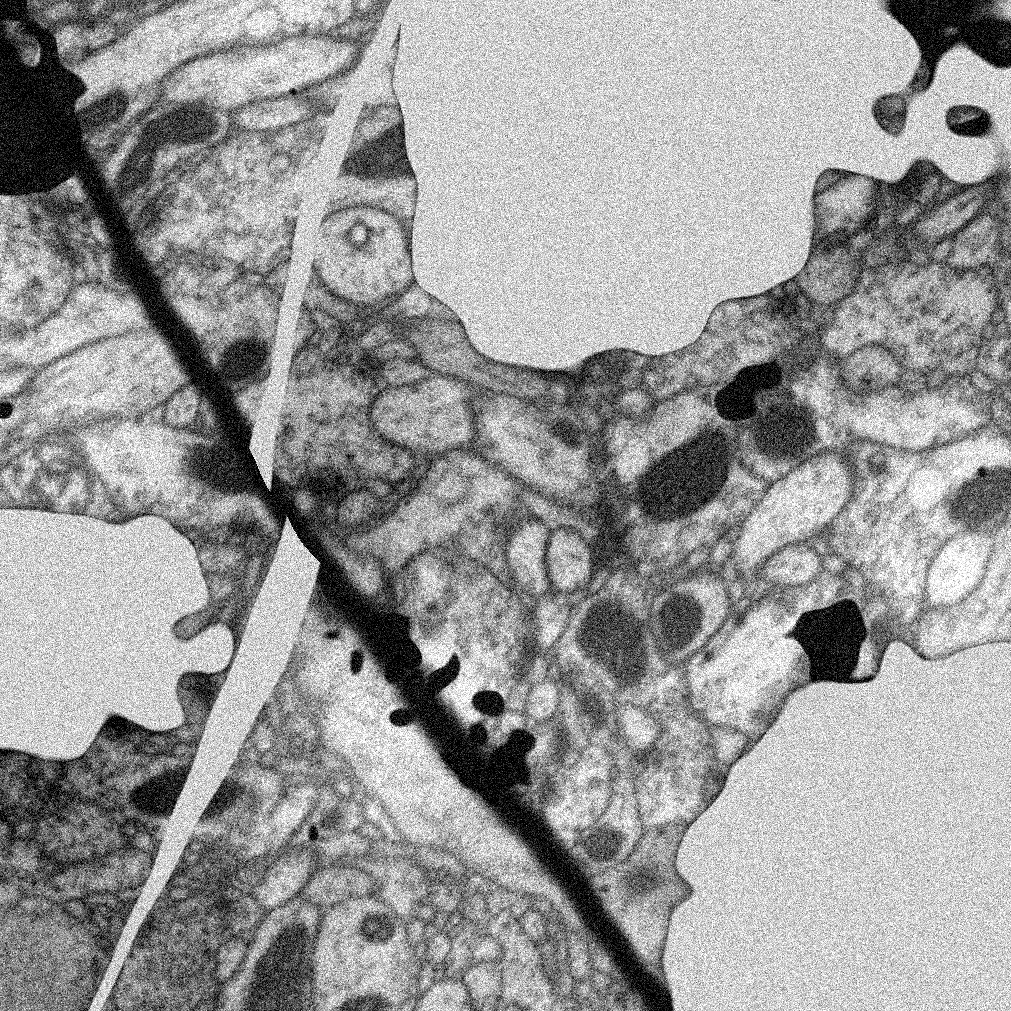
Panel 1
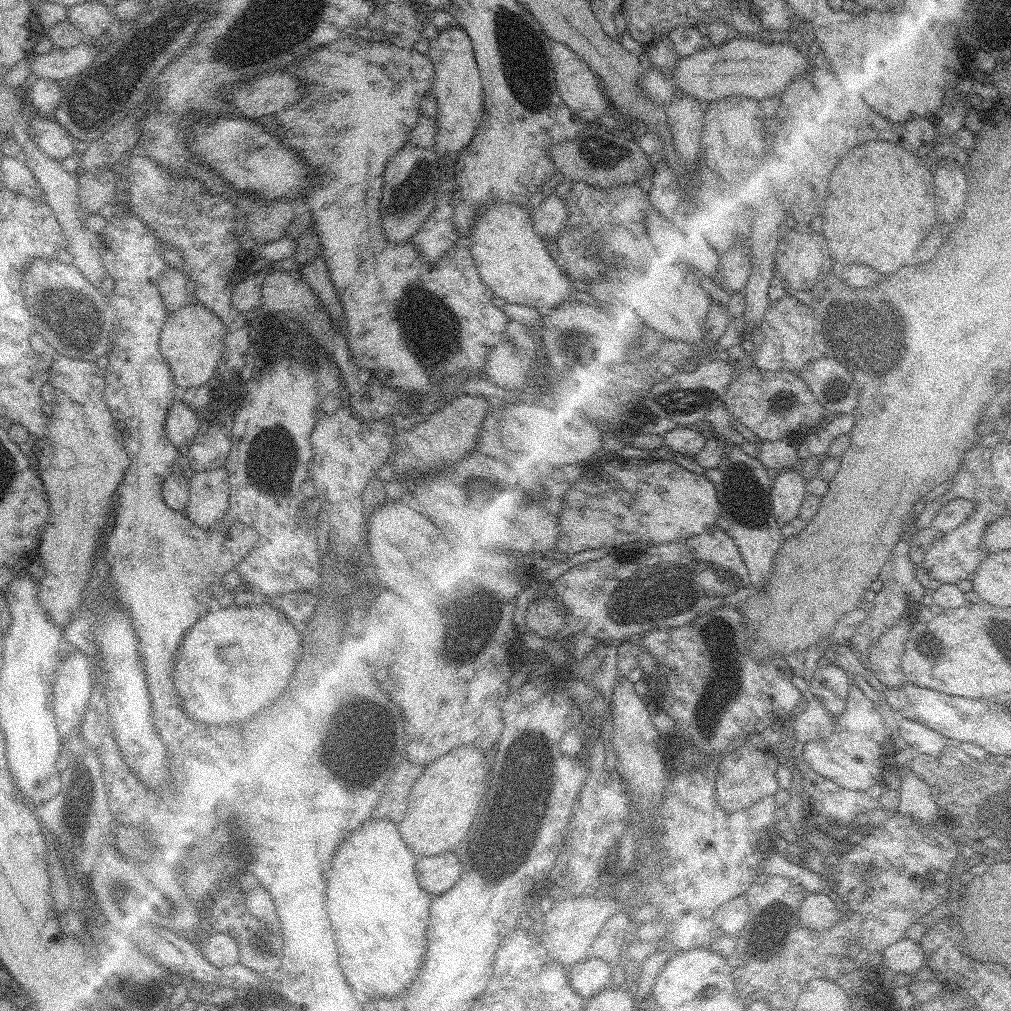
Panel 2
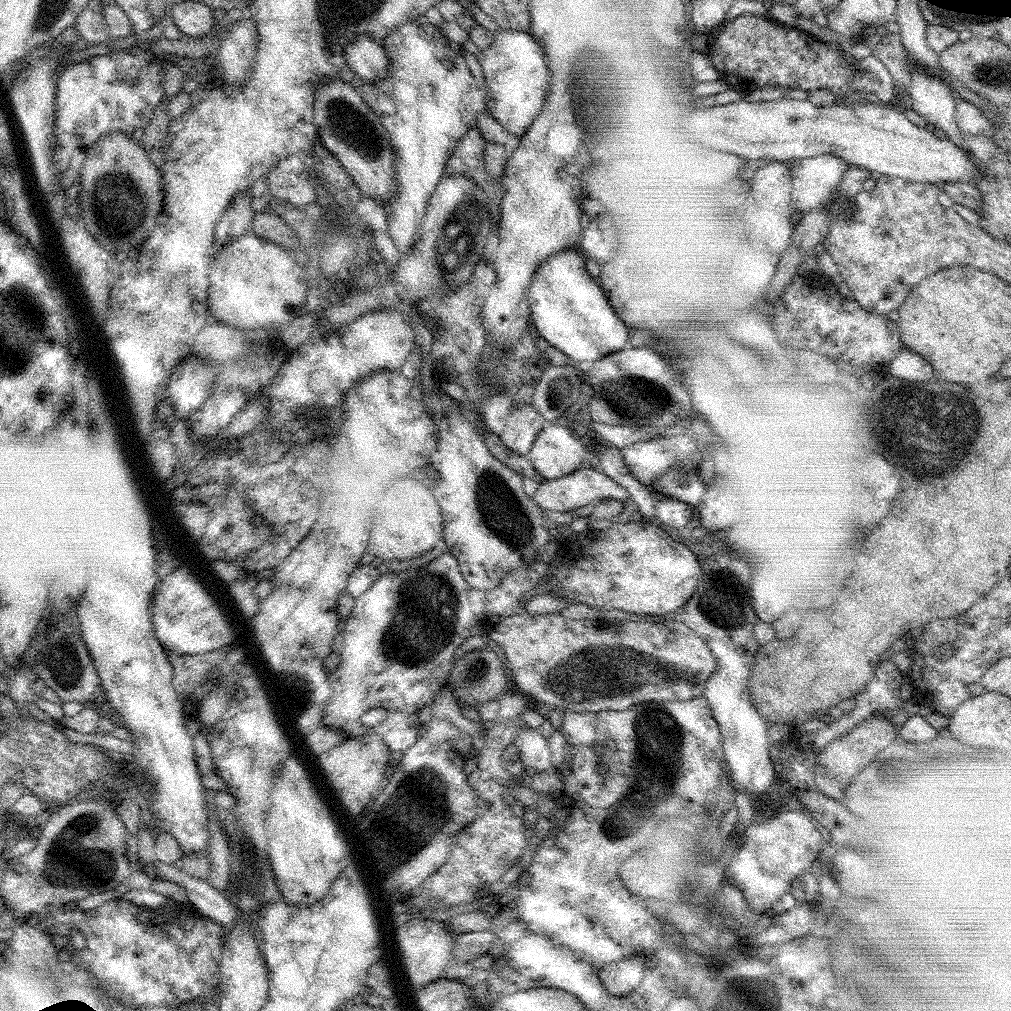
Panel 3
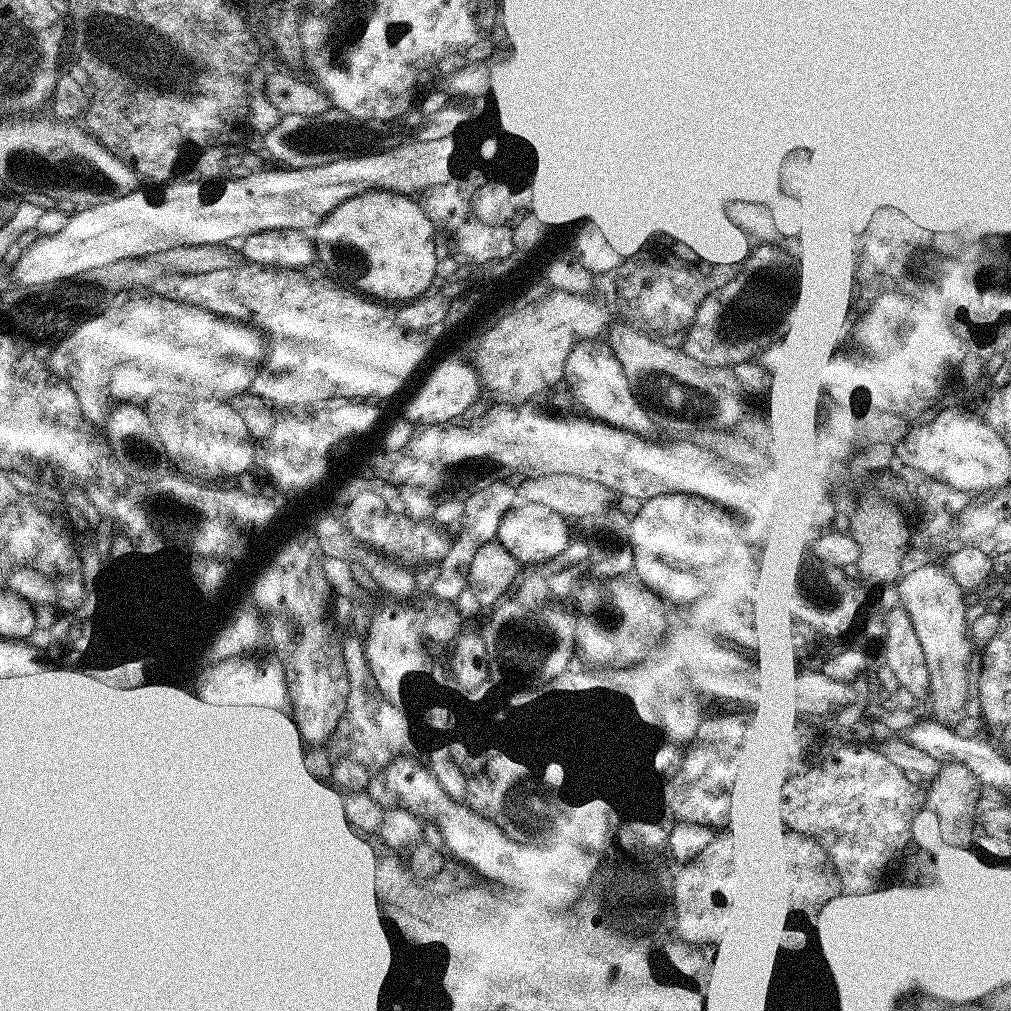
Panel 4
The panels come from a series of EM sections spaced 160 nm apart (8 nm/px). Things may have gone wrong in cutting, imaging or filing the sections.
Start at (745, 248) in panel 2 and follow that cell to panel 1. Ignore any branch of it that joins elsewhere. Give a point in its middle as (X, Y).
(727, 743)

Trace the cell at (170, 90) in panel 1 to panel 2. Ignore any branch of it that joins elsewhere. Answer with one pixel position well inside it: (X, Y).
(29, 666)

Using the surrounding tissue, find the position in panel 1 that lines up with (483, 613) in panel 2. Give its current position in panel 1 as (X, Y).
(347, 454)

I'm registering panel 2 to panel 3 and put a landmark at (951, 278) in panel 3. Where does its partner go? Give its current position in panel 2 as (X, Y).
(860, 173)

